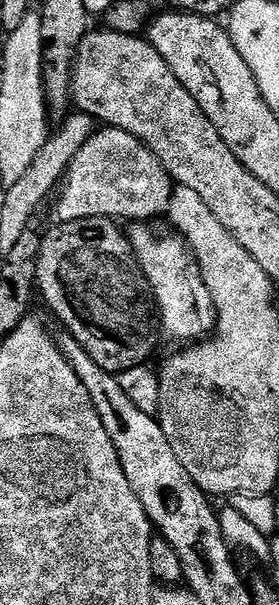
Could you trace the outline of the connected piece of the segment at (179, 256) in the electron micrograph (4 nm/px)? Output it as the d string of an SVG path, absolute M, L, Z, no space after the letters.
M144 221L133 222L129 227L132 228L127 228L126 234L156 300L163 334L180 343L176 345L192 345L209 338L216 330L216 306L192 246L179 234L163 235Z

